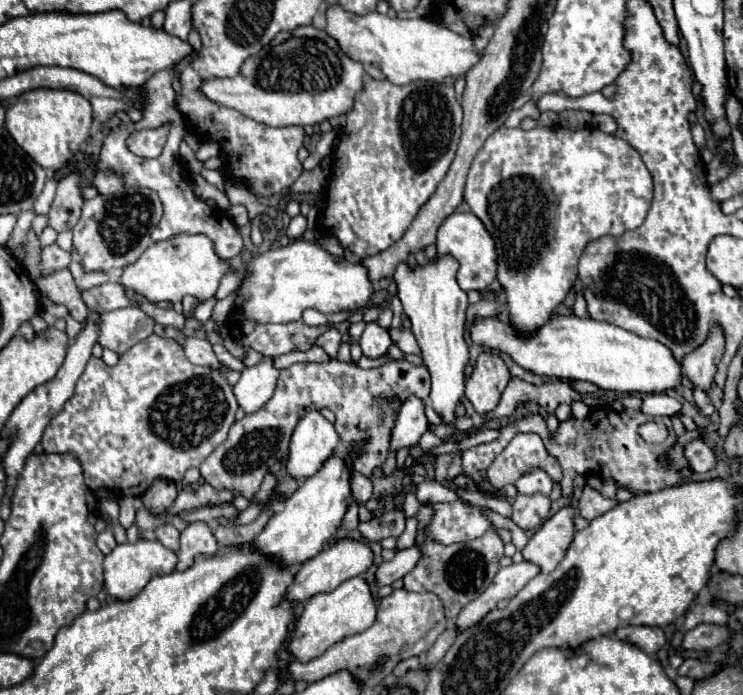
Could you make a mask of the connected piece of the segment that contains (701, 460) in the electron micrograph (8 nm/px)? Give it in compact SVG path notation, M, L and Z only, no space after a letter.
M702 438L688 442L684 446L684 456L686 456L690 468L694 472L698 472L698 474L708 472L708 470L712 470L716 466L716 456L714 456L714 452L708 448L708 444Z

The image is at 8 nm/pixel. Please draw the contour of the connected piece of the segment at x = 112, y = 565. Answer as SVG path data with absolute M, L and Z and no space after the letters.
M138 538L134 544L118 544L110 554L104 558L104 588L106 592L116 600L128 600L134 598L152 576L170 574L176 566L176 554L168 548L164 548L158 540L144 540Z

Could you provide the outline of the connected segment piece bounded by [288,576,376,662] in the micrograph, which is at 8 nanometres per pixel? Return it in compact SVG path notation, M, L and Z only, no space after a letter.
M360 576L350 578L342 582L336 590L328 594L318 594L304 604L304 612L296 618L294 634L288 644L288 652L298 662L310 662L312 658L318 658L320 654L324 654L324 650L328 650L336 642L352 634L364 632L368 626L372 626L374 618L376 618L376 604L374 604L374 598L370 594L366 580Z

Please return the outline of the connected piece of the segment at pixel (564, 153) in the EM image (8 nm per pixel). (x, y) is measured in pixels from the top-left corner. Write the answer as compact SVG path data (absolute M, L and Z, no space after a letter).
M502 126L484 142L482 150L476 154L468 172L464 200L494 238L498 254L496 280L506 292L508 320L518 330L518 334L528 336L544 326L556 308L564 302L566 294L576 282L578 258L590 240L606 234L618 236L626 230L638 228L644 222L648 206L652 204L652 178L634 148L612 134L604 134L596 126L574 132L560 126L534 128L528 132L522 128Z

